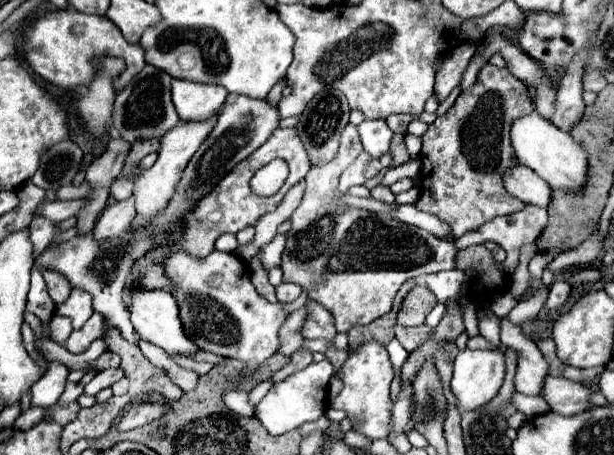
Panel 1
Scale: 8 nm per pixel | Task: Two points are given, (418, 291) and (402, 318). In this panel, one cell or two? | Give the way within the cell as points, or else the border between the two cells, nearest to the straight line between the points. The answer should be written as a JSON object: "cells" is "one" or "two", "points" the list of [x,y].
{"cells":"one","points":[[407,307]]}

